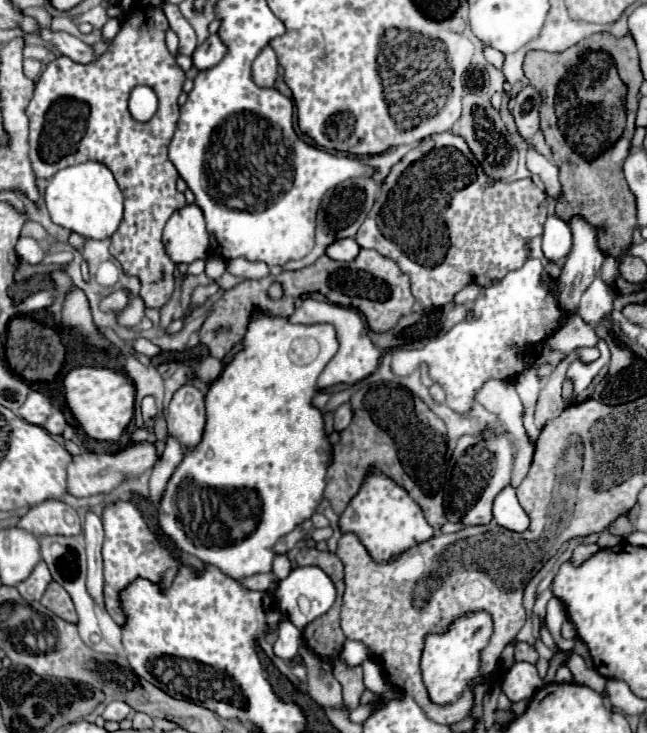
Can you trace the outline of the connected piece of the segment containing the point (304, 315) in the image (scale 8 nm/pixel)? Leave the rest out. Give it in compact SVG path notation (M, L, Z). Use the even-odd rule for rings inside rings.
M306 299L302 303L302 307L298 307L294 311L294 315L290 317L292 323L332 323L336 327L336 333L338 333L338 343L340 343L340 349L338 353L332 357L332 361L328 363L328 367L322 371L320 379L318 379L318 387L320 389L326 389L326 387L332 387L332 385L338 385L338 383L346 383L346 385L354 385L358 381L362 381L364 377L372 375L380 363L380 349L370 341L368 337L368 331L366 331L366 325L360 317L358 311L354 309L348 309L348 307L342 307L342 305L334 305L334 303L328 303L328 301L314 301L314 299Z

